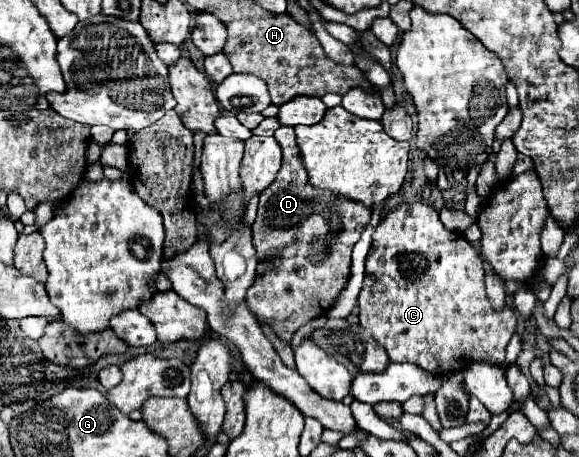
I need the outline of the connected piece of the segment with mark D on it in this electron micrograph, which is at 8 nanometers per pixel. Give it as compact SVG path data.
M281 126L274 133L274 138L283 148L283 166L275 182L269 188L265 188L259 196L259 210L253 224L253 244L257 248L259 262L255 284L249 288L245 302L249 310L261 322L269 324L281 340L291 342L293 334L301 326L319 316L325 316L337 304L351 276L351 250L361 238L361 230L371 218L371 208L359 202L337 198L331 192L311 188L307 172L299 160L299 148L295 144L293 128Z

